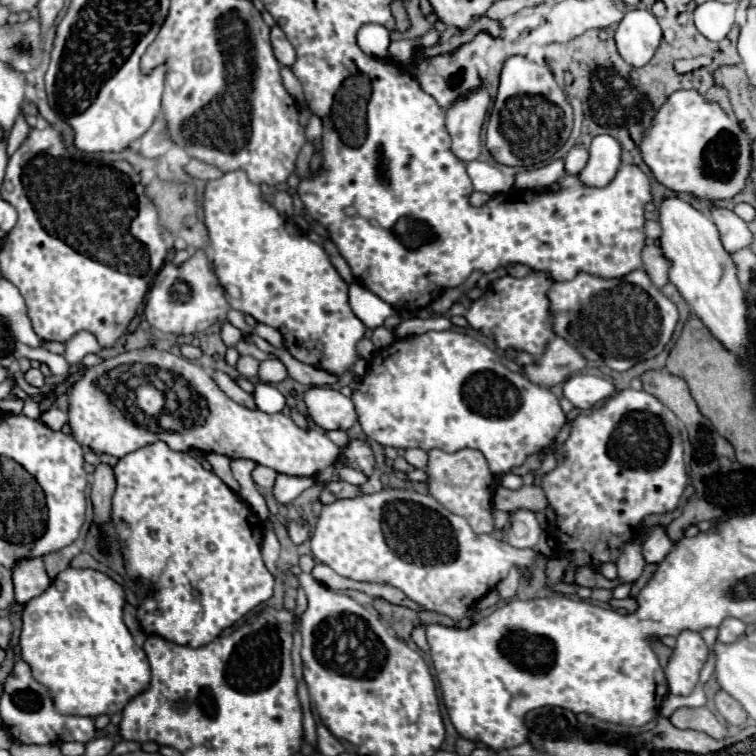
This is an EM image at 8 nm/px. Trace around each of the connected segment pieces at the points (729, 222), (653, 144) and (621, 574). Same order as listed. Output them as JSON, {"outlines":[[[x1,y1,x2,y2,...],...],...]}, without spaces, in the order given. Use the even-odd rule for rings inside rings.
{"outlines":[[[714,208,712,220,718,226,722,246,726,248,726,252,734,254,734,252,748,248,752,244,752,232,748,230,746,222,740,220,734,212,724,210,724,208]],[[694,88,676,90,668,96,656,110,638,150,656,182,676,194,692,194,710,204,732,200,750,180,752,144,748,136,718,102,704,98]],[[632,542,624,548,622,556,618,558,616,562,616,568,618,568,618,580,622,584,632,584,640,578,642,570,644,570,646,562,642,558,642,552,640,552,640,542]]]}

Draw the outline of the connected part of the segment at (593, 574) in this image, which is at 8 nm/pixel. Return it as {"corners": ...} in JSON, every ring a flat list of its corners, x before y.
{"corners":[[578,568,576,570,576,580,574,580,574,584,576,586,586,586,586,588,608,588,608,590,612,590,614,586,618,586,620,582,618,580,614,580,614,582,610,582,610,580,606,580,596,568]]}

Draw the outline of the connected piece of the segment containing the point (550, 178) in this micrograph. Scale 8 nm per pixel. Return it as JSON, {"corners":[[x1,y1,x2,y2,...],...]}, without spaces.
{"corners":[[552,160,548,164,518,172,514,186,522,190,544,190,556,184,564,174,564,162]]}

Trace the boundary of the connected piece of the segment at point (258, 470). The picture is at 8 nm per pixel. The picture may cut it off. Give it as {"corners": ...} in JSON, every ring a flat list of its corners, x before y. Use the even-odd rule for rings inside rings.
{"corners":[[256,466,254,472,252,472,252,480,262,488,272,488,276,476,278,474,272,468,266,468,266,466]]}

